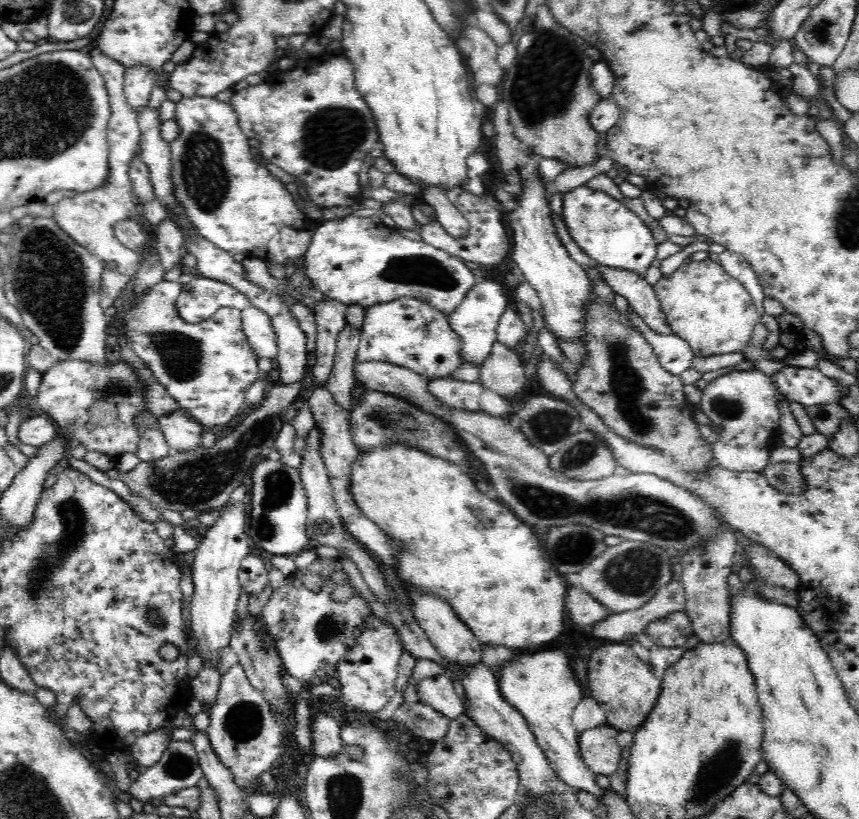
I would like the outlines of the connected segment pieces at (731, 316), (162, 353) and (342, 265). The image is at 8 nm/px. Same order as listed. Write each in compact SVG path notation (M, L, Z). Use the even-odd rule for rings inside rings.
M709 258L684 262L678 270L669 277L663 276L653 287L672 333L690 344L694 356L742 353L761 319L744 285L728 274L719 261Z
M165 281L155 284L133 299L125 315L126 343L152 371L155 379L168 394L182 405L197 422L210 426L227 425L244 405L246 390L258 378L258 357L246 339L242 328L241 312L234 307L219 308L208 320L192 324L178 315L176 298L181 292L179 281Z
M348 215L341 219L322 221L314 232L310 246L305 253L305 278L318 289L324 297L342 301L344 305L356 303L368 308L372 305L387 303L400 297L416 297L434 309L450 316L462 302L466 293L474 286L472 270L465 261L450 256L447 252L428 244L423 239L411 240L396 233L396 229L374 222L370 217Z

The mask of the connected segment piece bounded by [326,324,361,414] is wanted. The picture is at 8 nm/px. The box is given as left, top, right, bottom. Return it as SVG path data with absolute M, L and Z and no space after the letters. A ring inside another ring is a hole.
M347 324L342 329L341 335L338 336L334 366L326 382L334 401L342 409L346 409L348 414L352 408L352 388L357 381L354 365L360 338L361 332L358 328Z

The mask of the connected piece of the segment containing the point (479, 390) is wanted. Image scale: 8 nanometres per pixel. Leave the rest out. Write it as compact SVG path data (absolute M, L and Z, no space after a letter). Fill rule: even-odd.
M452 377L429 379L428 390L437 400L464 412L479 412L484 385L478 382L466 382Z

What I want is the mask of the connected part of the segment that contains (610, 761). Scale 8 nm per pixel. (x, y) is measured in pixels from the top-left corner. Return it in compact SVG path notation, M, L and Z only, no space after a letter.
M606 722L606 728L597 726L579 734L582 758L594 774L609 777L616 772L624 750L616 741L619 731Z

